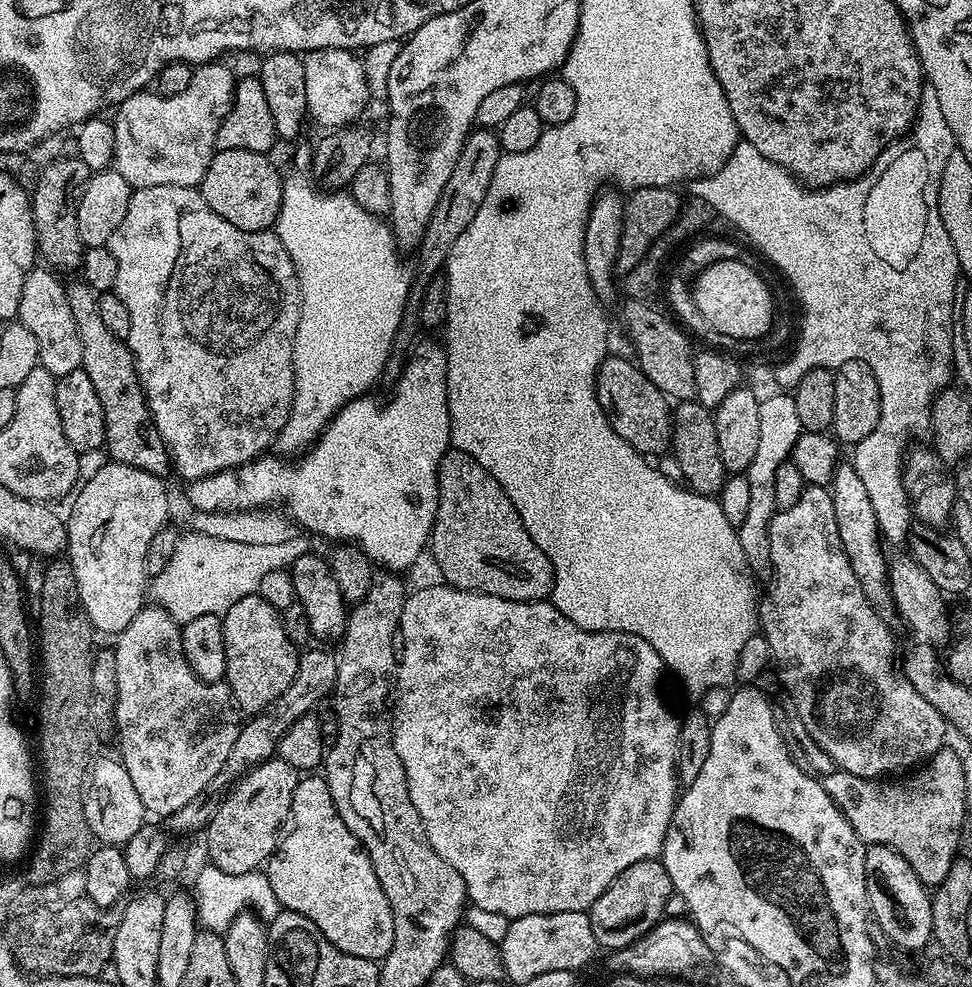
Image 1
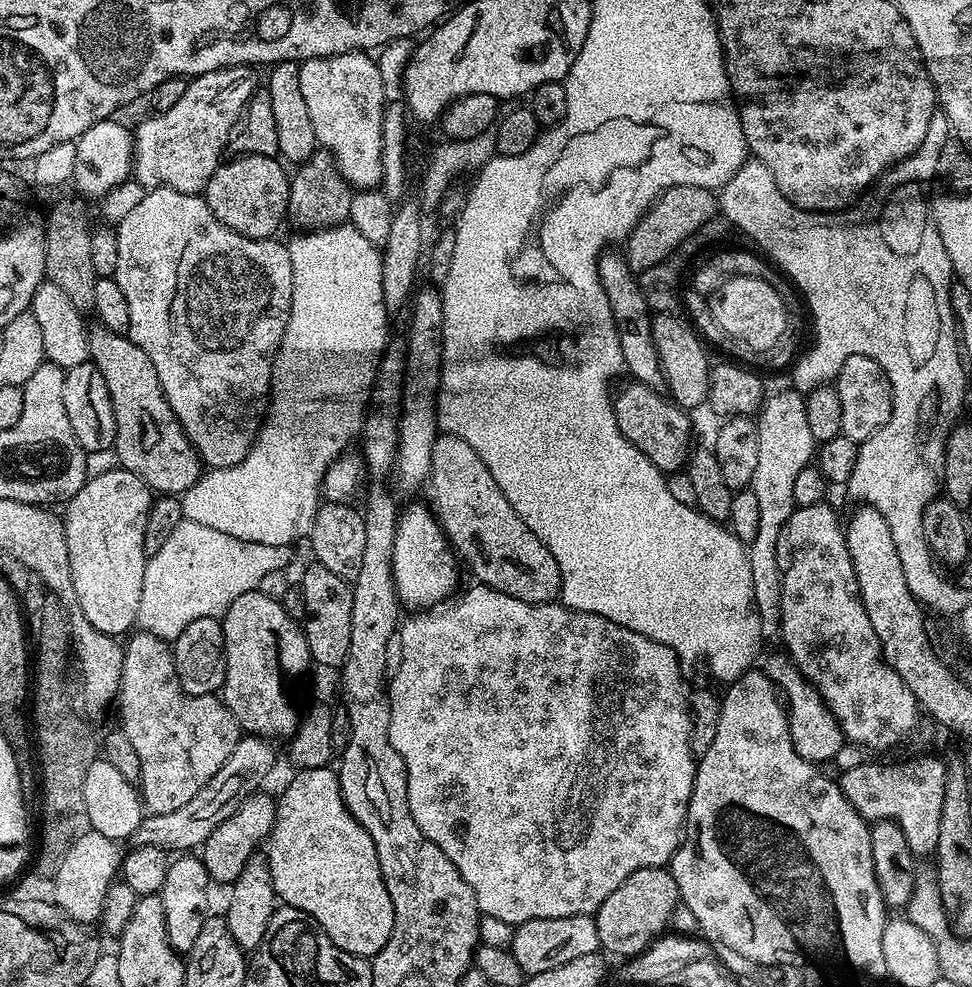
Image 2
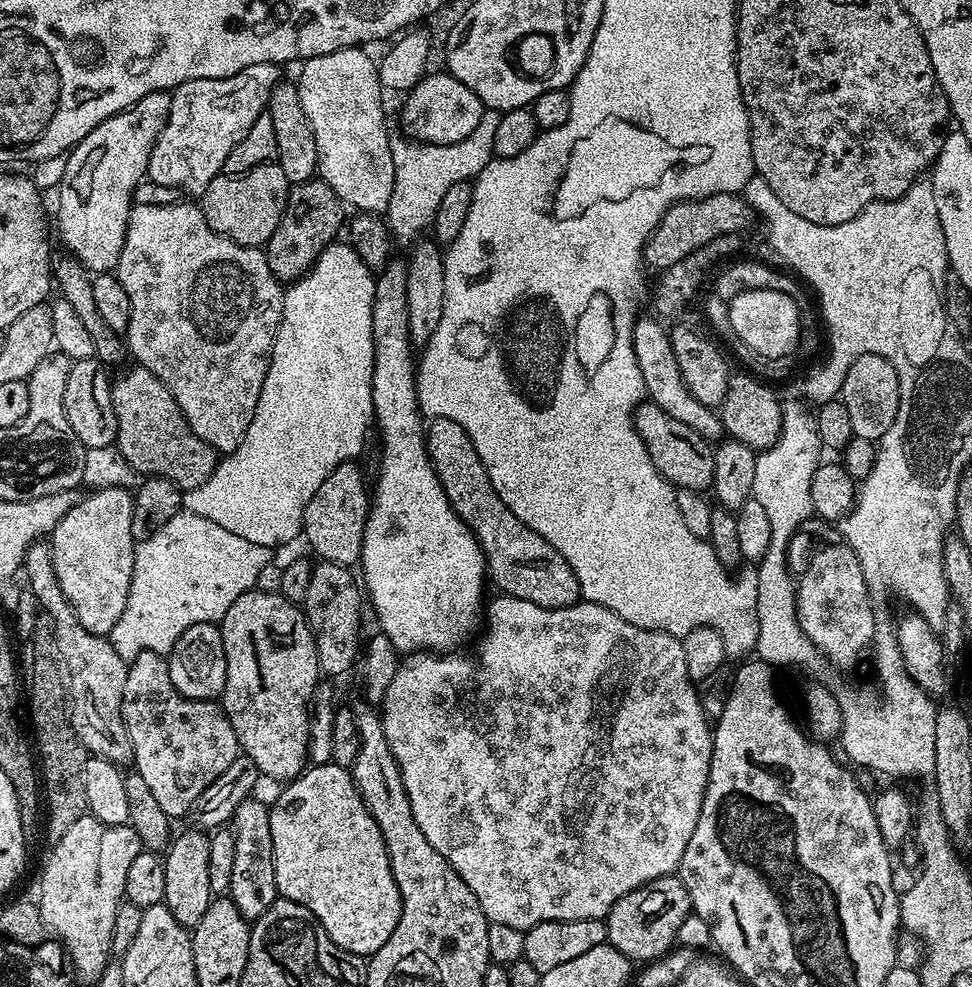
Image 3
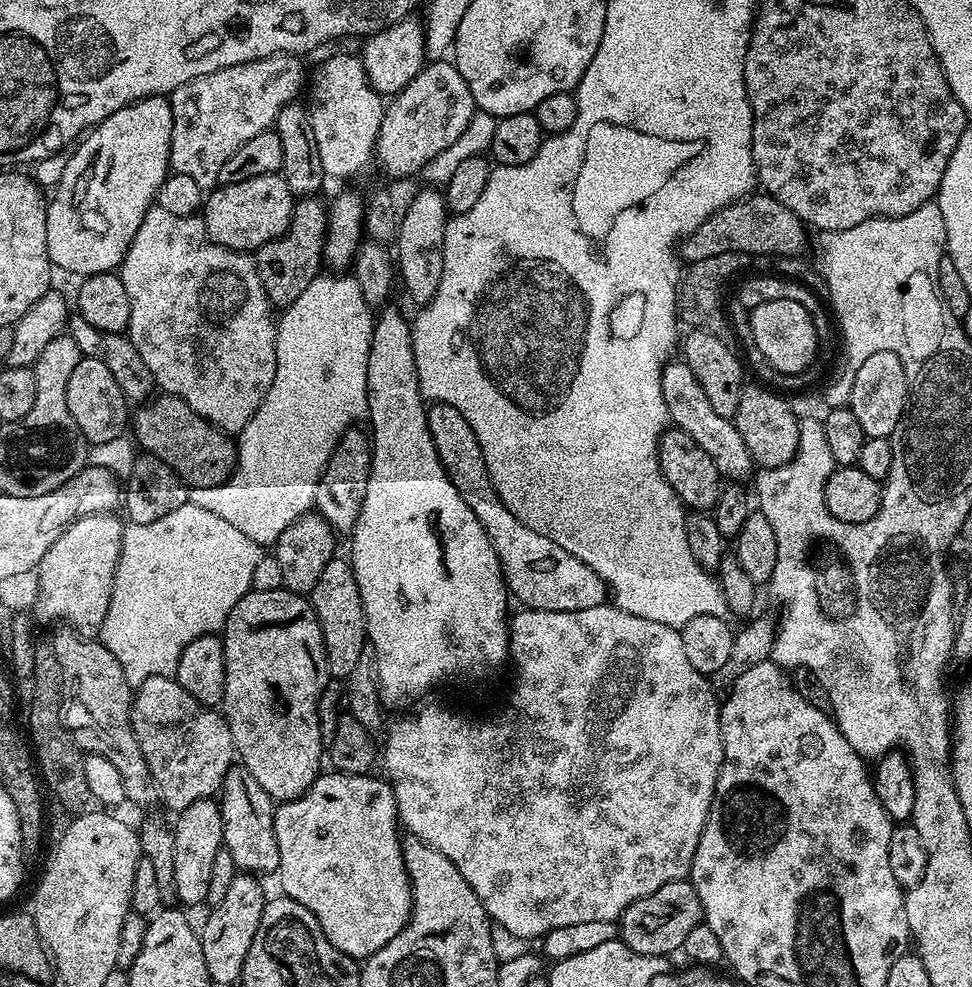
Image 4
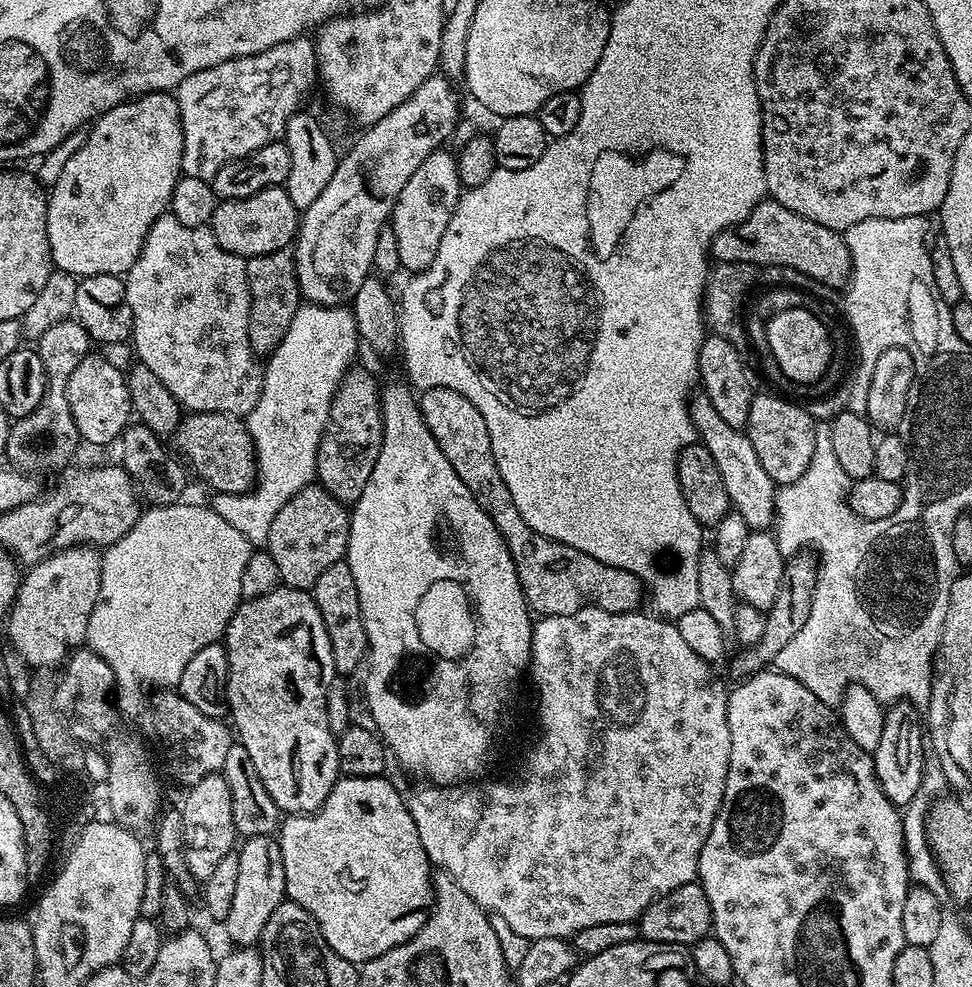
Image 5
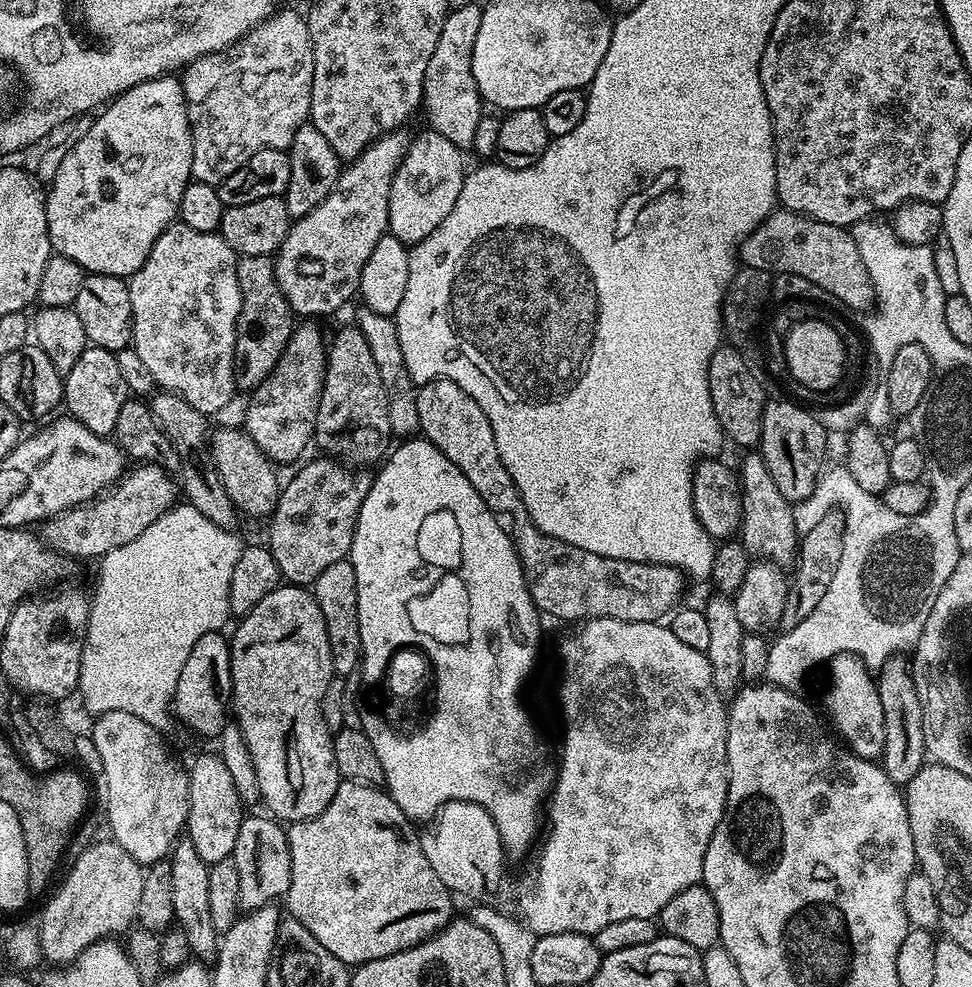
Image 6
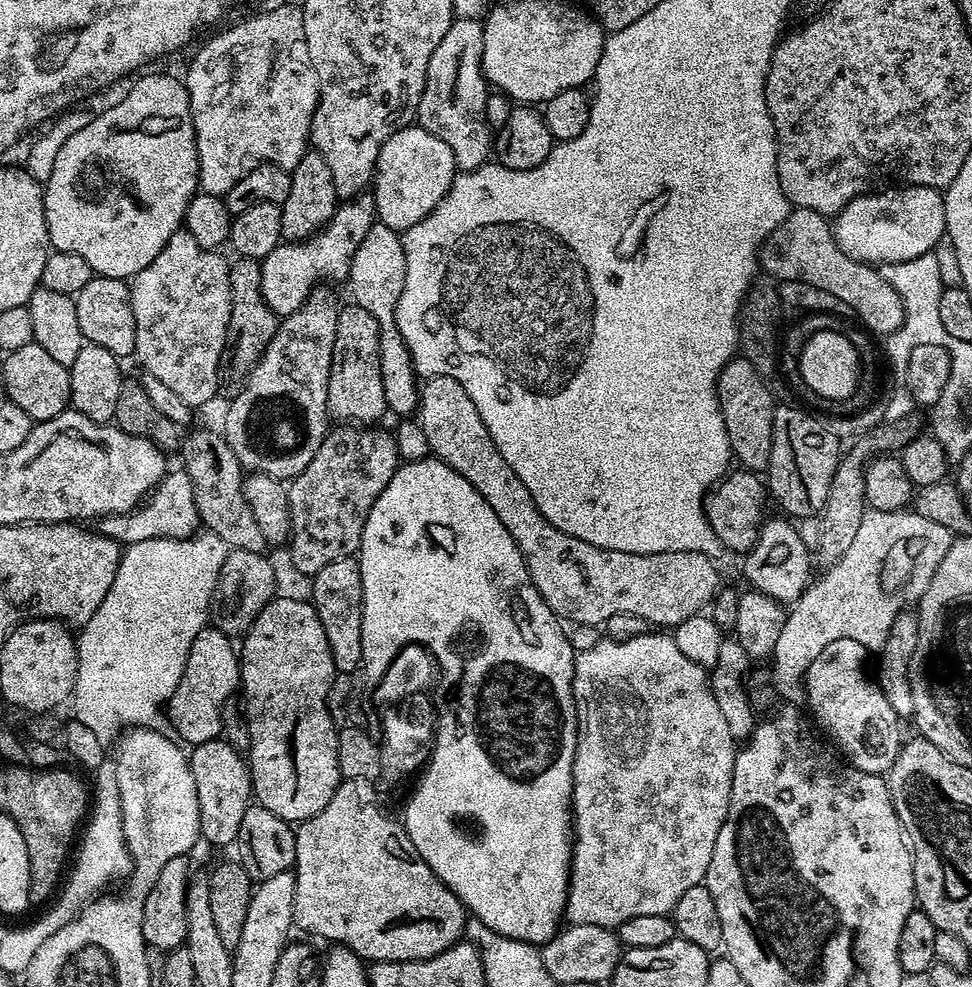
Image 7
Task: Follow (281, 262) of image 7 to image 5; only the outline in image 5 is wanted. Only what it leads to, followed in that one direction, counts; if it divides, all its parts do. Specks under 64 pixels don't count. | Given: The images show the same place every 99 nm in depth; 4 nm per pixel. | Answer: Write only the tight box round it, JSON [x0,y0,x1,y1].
[294,74,461,308]

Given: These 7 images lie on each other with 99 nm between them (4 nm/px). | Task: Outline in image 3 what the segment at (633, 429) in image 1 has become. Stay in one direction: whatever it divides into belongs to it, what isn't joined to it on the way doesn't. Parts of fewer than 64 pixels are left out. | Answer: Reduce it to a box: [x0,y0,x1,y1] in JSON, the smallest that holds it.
[632,402,714,493]

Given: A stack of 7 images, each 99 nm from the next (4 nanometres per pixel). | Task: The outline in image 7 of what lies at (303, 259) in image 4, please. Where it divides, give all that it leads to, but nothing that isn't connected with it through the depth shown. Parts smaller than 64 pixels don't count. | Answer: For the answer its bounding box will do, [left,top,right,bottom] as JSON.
[218,256,278,401]

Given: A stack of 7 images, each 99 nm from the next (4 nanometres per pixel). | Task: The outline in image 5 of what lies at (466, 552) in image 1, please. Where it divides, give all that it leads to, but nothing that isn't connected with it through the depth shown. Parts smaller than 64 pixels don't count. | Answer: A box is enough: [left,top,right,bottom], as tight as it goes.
[418,386,646,616]

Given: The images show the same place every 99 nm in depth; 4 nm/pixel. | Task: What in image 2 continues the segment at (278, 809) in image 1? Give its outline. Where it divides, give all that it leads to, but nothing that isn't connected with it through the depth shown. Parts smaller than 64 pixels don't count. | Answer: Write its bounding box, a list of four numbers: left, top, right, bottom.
[198,790,276,886]

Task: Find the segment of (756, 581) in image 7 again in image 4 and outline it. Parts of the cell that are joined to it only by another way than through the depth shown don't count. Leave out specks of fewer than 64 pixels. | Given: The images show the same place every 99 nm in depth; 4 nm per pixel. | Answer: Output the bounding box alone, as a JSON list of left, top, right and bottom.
[662,358,754,482]

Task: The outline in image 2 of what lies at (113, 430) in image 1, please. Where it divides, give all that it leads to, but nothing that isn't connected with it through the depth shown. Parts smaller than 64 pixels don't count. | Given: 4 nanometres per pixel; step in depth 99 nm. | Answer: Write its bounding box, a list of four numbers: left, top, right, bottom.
[88,326,202,494]

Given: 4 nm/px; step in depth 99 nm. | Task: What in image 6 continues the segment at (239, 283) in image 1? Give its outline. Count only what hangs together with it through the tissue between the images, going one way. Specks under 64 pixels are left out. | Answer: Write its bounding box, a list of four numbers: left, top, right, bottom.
[128,222,242,414]

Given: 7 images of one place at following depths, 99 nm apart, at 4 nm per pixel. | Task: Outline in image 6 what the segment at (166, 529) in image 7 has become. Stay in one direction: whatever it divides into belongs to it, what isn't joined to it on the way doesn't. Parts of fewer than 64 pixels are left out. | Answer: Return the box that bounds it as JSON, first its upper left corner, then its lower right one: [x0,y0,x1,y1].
[43,463,177,560]

